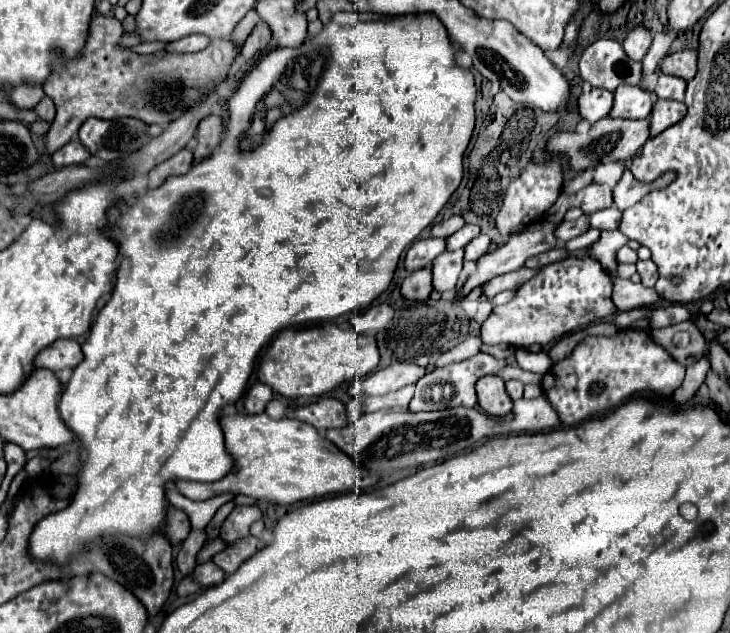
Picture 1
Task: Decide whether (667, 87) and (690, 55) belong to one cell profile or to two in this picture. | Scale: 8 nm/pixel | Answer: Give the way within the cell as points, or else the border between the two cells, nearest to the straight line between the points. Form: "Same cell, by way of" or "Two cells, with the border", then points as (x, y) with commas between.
Two cells, with the border (664, 74), (679, 76), (680, 78), (683, 78), (687, 81)

